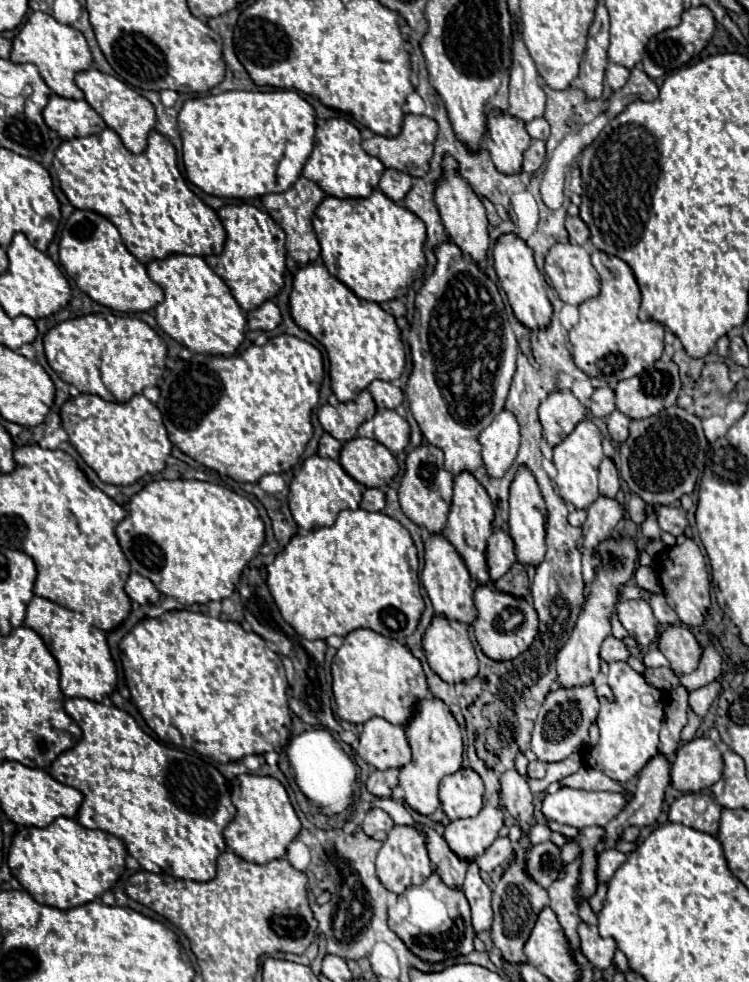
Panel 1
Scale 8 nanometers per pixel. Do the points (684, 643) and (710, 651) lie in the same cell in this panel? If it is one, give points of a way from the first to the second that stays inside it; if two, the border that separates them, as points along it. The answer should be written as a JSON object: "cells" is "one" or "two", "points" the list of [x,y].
{"cells":"two","points":[[678,676],[690,674],[690,672],[696,671],[696,668],[698,667],[700,661],[700,656],[702,655],[702,647]]}

